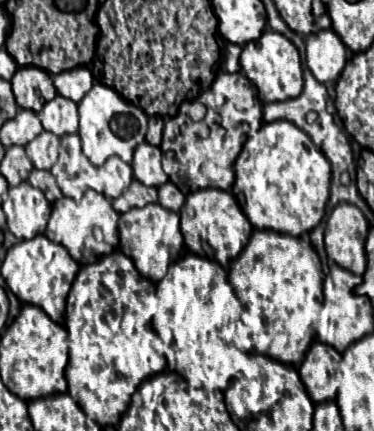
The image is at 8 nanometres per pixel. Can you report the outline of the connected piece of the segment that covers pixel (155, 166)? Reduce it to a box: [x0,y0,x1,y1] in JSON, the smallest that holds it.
[132,142,168,188]

